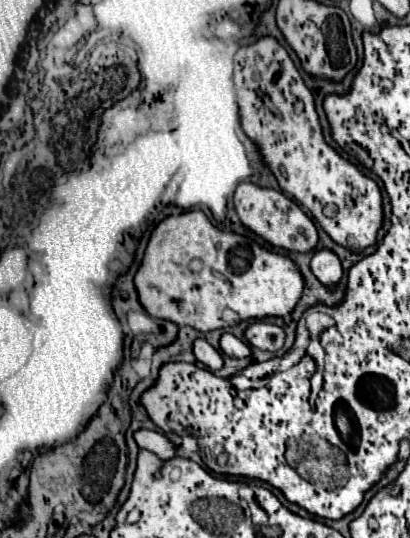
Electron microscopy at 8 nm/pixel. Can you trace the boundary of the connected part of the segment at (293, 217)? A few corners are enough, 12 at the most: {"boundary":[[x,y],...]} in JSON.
{"boundary":[[238,184],[240,222],[274,248],[306,254],[318,230],[286,194]]}

